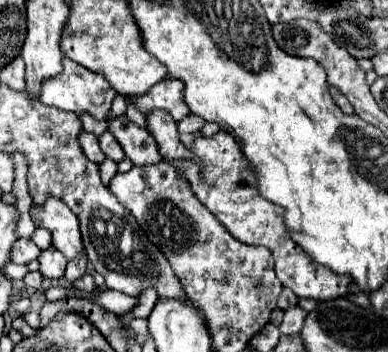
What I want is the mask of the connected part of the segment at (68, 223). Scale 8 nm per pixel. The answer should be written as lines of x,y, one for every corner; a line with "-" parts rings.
47,199
41,209
33,207
31,217
37,227
51,231
53,247
57,247
69,261
85,253
79,233
79,221
61,199

